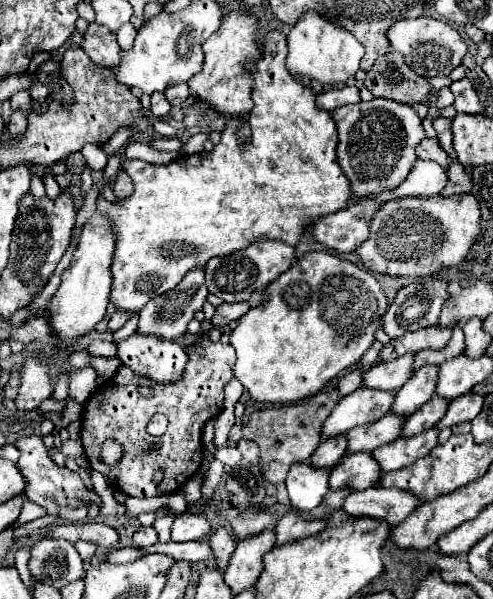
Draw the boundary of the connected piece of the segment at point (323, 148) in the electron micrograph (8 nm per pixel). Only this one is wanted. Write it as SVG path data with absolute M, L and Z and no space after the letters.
M271 31L261 45L261 57L251 63L253 91L251 99L255 107L249 113L249 125L253 131L251 141L241 147L237 143L235 125L239 121L227 121L221 135L221 143L205 153L193 153L171 161L169 165L151 165L143 161L125 161L125 173L133 179L131 197L121 199L119 205L97 199L97 209L115 225L115 253L111 263L111 303L121 311L141 311L147 301L163 295L177 285L175 275L185 275L189 269L205 267L215 255L229 255L245 249L257 239L277 239L289 245L297 245L301 227L315 223L323 215L331 215L349 205L351 187L347 177L337 165L337 129L331 115L317 107L315 91L291 77L285 67L285 35Z

